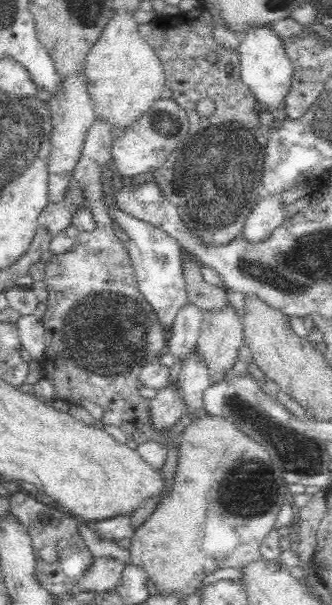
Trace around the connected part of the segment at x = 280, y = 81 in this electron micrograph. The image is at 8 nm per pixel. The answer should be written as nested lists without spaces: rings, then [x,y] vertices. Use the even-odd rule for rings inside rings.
[[[261,27],[250,30],[249,34],[240,38],[241,81],[247,88],[248,95],[254,99],[258,113],[274,113],[286,107],[285,100],[290,95],[294,81],[294,67],[288,60],[283,44],[268,30]]]

